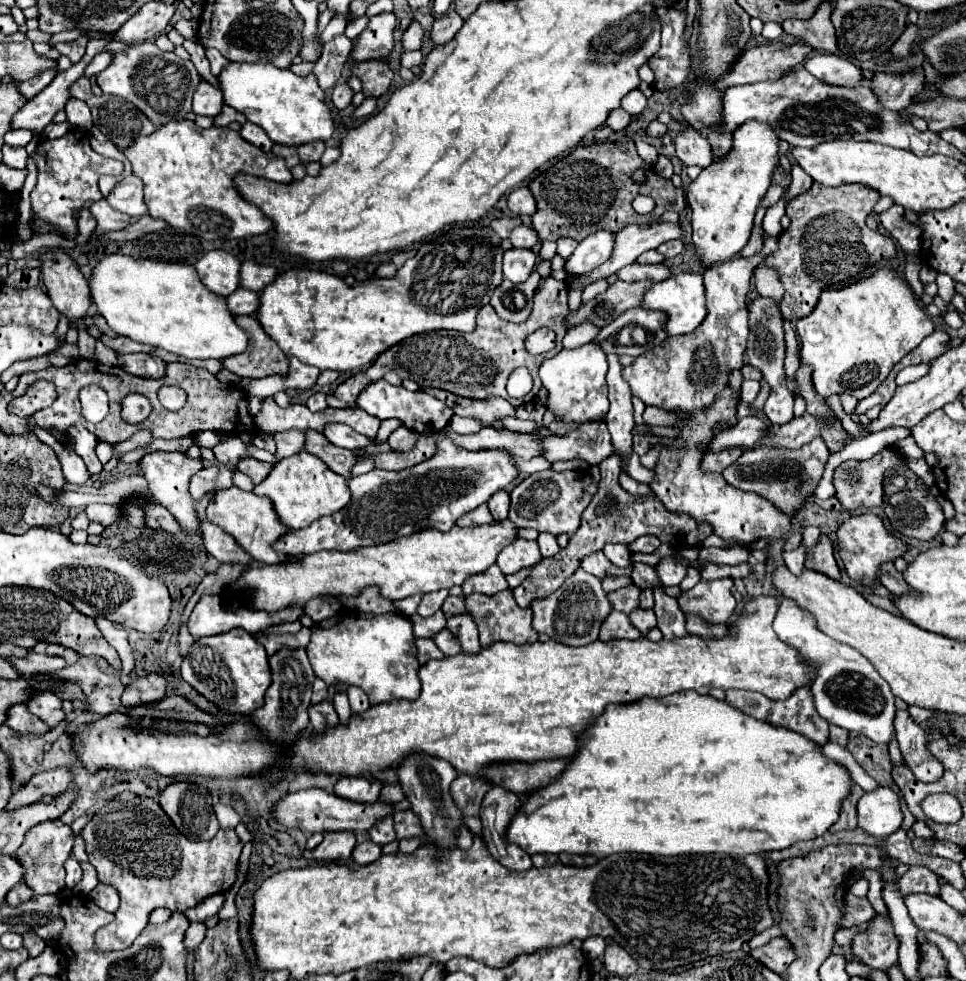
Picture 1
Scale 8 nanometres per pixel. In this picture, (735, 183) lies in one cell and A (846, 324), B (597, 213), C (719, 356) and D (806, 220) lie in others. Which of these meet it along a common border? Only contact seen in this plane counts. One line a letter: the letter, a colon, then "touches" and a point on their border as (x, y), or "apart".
A: apart
B: touches (685, 199)
C: touches (720, 262)
D: apart

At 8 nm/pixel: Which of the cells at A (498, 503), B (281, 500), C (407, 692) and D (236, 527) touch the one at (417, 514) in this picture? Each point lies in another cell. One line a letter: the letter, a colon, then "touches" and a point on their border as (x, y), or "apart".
A: touches (494, 493)
B: touches (328, 514)
C: apart
D: touches (283, 552)

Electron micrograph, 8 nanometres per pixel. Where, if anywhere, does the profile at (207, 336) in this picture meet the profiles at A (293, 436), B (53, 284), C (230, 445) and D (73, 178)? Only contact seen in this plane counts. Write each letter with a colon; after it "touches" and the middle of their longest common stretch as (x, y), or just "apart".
A: apart
B: touches (90, 292)
C: apart
D: apart

